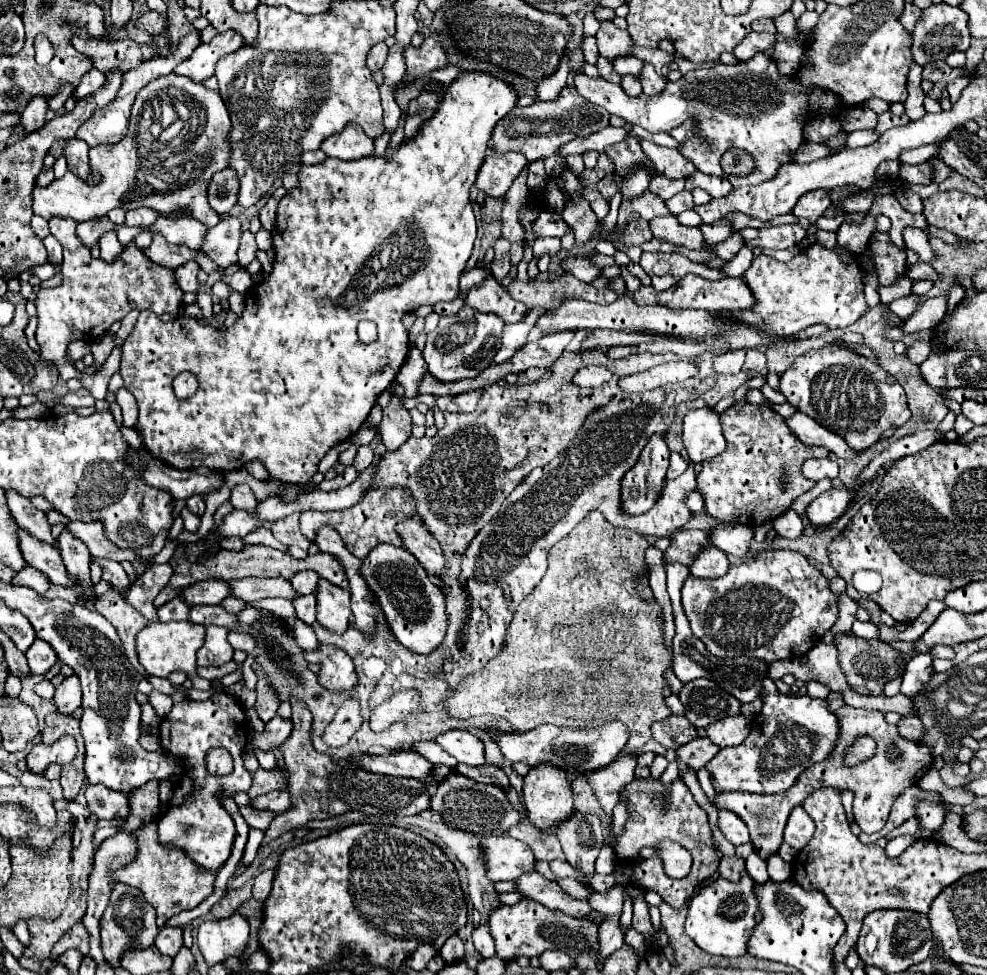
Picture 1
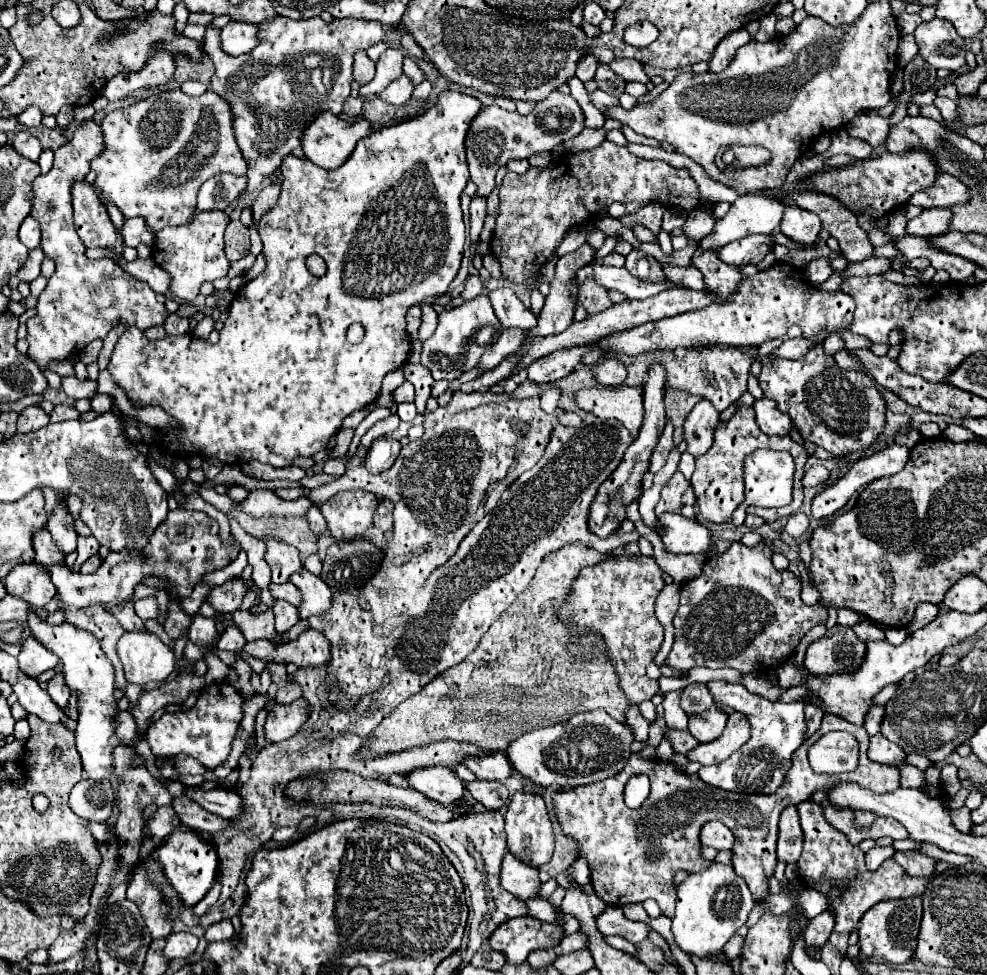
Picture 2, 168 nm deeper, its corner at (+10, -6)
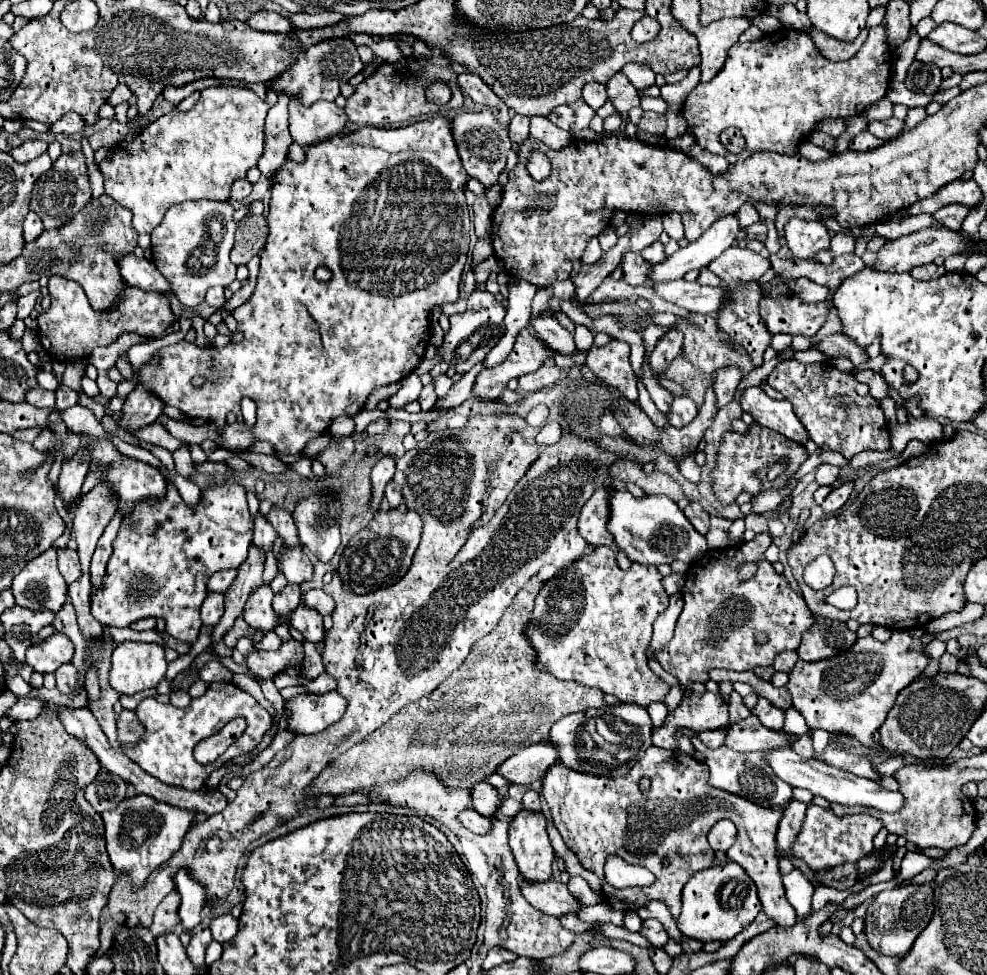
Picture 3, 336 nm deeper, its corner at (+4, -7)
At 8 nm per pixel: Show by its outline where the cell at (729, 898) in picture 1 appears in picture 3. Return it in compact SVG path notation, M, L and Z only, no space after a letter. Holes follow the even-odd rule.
M728 861L696 871L688 879L682 889L682 913L676 923L686 937L698 937L698 941L728 941L746 929L760 911L762 903L756 895L754 881L746 877L746 871L738 863Z

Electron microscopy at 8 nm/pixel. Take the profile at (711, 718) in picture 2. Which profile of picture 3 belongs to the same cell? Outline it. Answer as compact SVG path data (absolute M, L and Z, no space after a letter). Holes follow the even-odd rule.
M690 693L690 695L684 695L680 705L668 713L664 725L654 731L654 745L665 749L674 749L677 744L677 739L674 738L674 734L678 729L692 729L696 733L700 731L706 731L706 729L720 729L720 727L728 727L728 705L722 701L722 695L720 693Z

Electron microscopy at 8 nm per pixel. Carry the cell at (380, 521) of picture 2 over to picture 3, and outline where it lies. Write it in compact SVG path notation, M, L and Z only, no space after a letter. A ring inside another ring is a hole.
M390 481L386 485L386 499L388 499L390 507L400 507L400 503L402 503L402 489L400 489L398 483Z

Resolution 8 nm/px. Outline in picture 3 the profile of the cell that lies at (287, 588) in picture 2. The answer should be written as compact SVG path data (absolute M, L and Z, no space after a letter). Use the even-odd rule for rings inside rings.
M310 589L302 597L302 601L322 615L332 615L332 611L334 611L334 599L330 595L326 595L324 589Z

